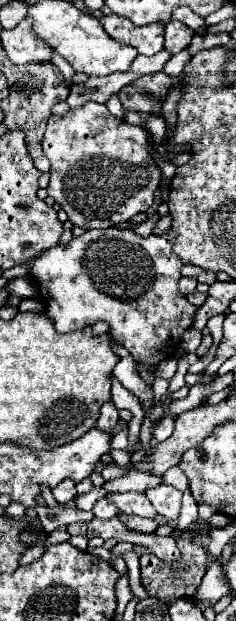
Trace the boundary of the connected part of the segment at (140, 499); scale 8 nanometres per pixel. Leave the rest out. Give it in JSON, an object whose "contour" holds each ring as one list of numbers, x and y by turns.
{"contour":[[129,491,129,493,111,493,109,499,115,501,115,505,125,515,139,515,139,517,149,517,149,519,157,517,155,507,151,505,151,501,147,499,145,493,135,493,135,491]]}

